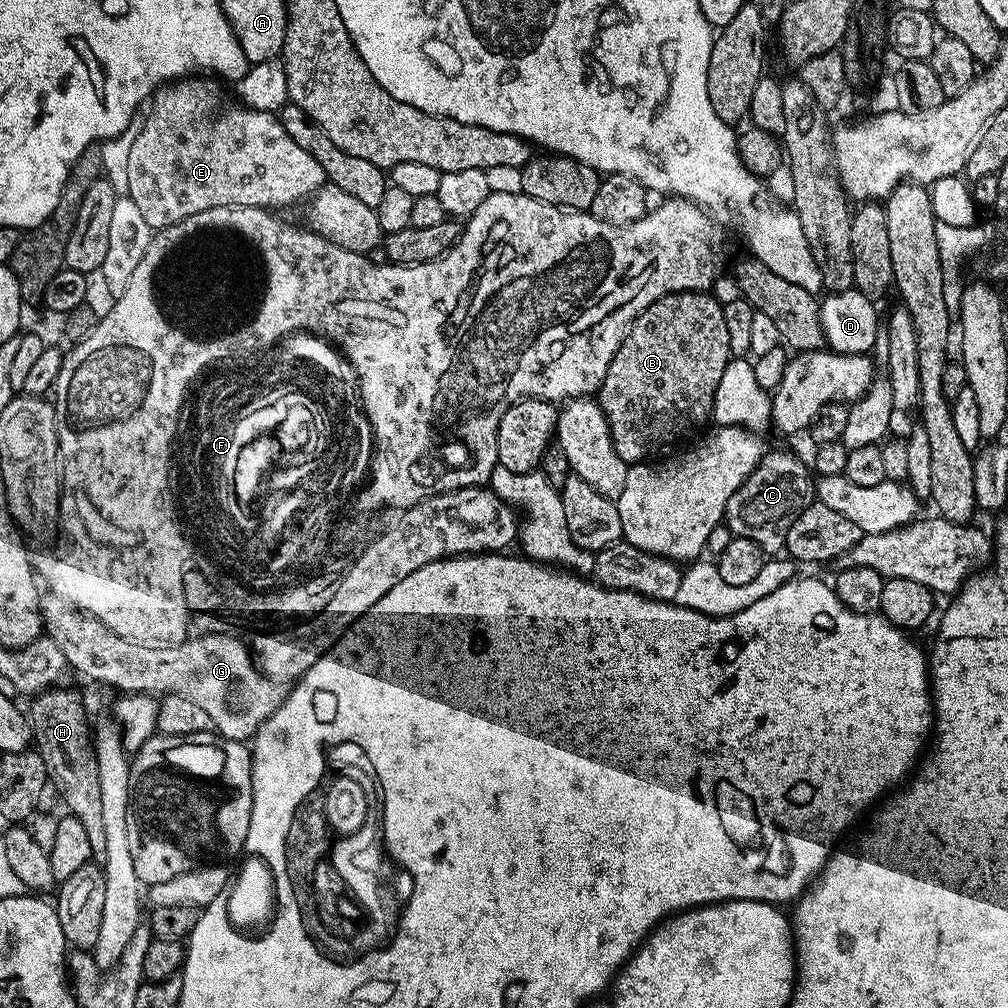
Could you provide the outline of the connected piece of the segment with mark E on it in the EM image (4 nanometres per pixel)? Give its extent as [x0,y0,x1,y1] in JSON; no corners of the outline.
[124,78,326,230]

